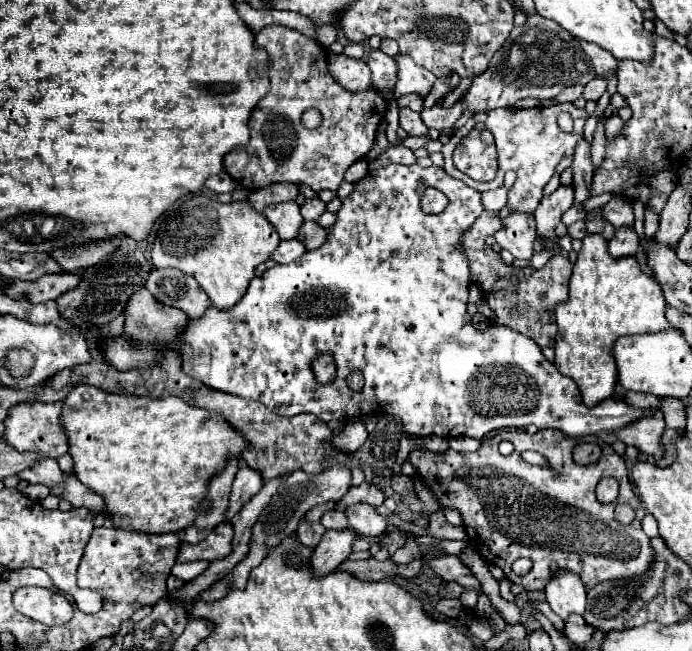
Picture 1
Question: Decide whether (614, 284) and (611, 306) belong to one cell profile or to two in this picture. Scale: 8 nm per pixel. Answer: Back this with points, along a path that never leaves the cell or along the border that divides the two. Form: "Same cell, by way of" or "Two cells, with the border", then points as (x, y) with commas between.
Same cell, by way of (614, 293)

